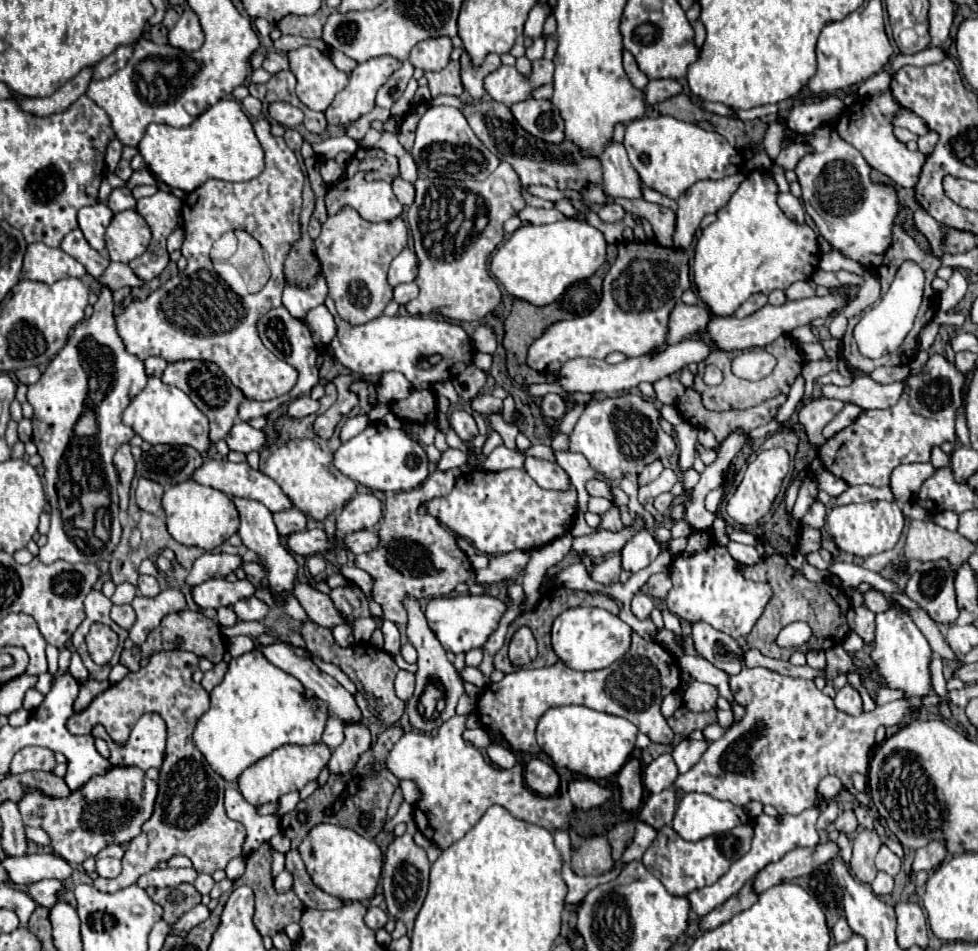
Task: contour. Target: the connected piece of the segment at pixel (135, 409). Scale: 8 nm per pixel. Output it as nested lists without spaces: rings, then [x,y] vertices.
[[[150,377],[148,385],[142,393],[138,393],[128,409],[124,411],[124,423],[132,427],[144,441],[158,445],[190,445],[196,451],[202,451],[202,457],[208,455],[210,437],[208,437],[208,419],[206,415],[192,403],[192,399],[180,391],[178,387],[164,385],[158,377]]]

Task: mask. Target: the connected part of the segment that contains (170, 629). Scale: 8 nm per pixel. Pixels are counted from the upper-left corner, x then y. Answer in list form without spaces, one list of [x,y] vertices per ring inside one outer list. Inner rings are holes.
[[[178,611],[170,613],[162,621],[164,649],[182,649],[198,657],[206,657],[212,663],[220,663],[226,651],[218,625],[202,611]]]

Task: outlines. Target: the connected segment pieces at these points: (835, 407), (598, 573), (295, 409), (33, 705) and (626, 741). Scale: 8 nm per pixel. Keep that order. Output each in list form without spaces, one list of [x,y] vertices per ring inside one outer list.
[[[812,397],[806,401],[800,411],[798,419],[800,423],[806,425],[806,433],[810,437],[810,443],[814,445],[824,445],[826,439],[822,437],[822,427],[844,407],[842,401],[838,399],[828,399],[828,397]]]
[[[616,553],[614,557],[604,559],[600,565],[594,565],[590,577],[592,577],[592,581],[596,581],[596,583],[610,585],[610,583],[614,583],[614,581],[618,579],[620,571],[622,571],[622,567],[620,567],[620,555]]]
[[[300,395],[298,399],[292,399],[288,403],[288,415],[290,417],[306,417],[310,413],[318,411],[318,401],[310,399],[308,395]]]
[[[36,689],[26,691],[26,697],[24,697],[24,709],[26,709],[26,711],[38,709],[40,703],[42,703],[42,699],[44,699],[44,695],[42,695],[40,691],[36,691]]]
[[[584,705],[552,707],[540,717],[536,727],[538,745],[554,763],[588,779],[604,779],[618,773],[634,749],[636,733],[636,725],[628,719],[600,713]]]

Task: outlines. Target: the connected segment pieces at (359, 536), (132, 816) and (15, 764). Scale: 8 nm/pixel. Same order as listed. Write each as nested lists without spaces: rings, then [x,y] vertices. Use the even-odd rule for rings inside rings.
[[[356,531],[356,533],[350,533],[350,535],[344,535],[344,545],[354,555],[358,555],[358,553],[372,551],[378,545],[378,539],[376,539],[374,531]]]
[[[112,767],[104,775],[92,777],[82,789],[66,799],[52,799],[40,791],[30,791],[20,803],[24,825],[44,829],[52,839],[52,849],[70,865],[82,865],[106,845],[126,845],[140,833],[142,823],[152,815],[158,793],[156,781],[150,781],[138,767]]]
[[[24,747],[20,749],[10,765],[12,775],[20,775],[24,771],[52,771],[56,765],[54,753],[44,747]]]

